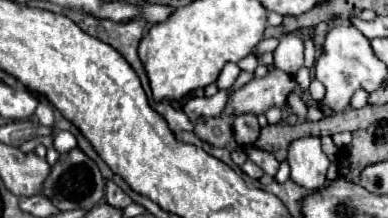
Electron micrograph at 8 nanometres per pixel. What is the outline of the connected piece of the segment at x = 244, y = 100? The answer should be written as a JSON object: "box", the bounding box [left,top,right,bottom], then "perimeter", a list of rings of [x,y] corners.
{"box":[223,68,295,116],"perimeter":[[[273,68],[263,78],[253,78],[243,88],[233,90],[227,98],[223,114],[239,116],[239,114],[265,114],[271,106],[285,106],[287,94],[295,88],[295,82],[289,74]]]}

